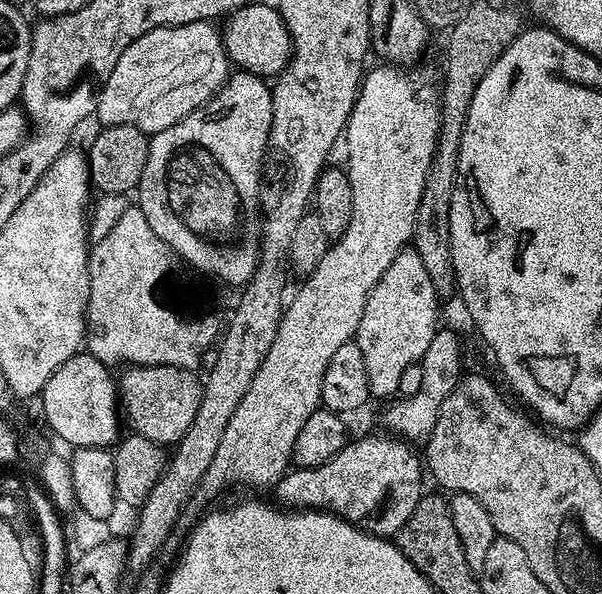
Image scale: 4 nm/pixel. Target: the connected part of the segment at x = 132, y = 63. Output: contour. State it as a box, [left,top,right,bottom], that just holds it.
[96,21,231,135]

